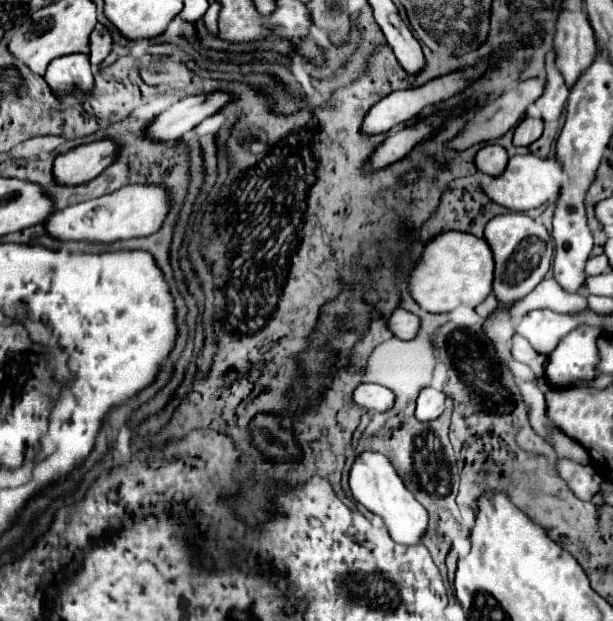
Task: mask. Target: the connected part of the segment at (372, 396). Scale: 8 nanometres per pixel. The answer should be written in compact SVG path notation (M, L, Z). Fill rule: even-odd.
M361 383L355 393L353 399L359 407L365 407L367 411L387 411L393 407L395 395L383 387L383 385L371 385L371 383Z

